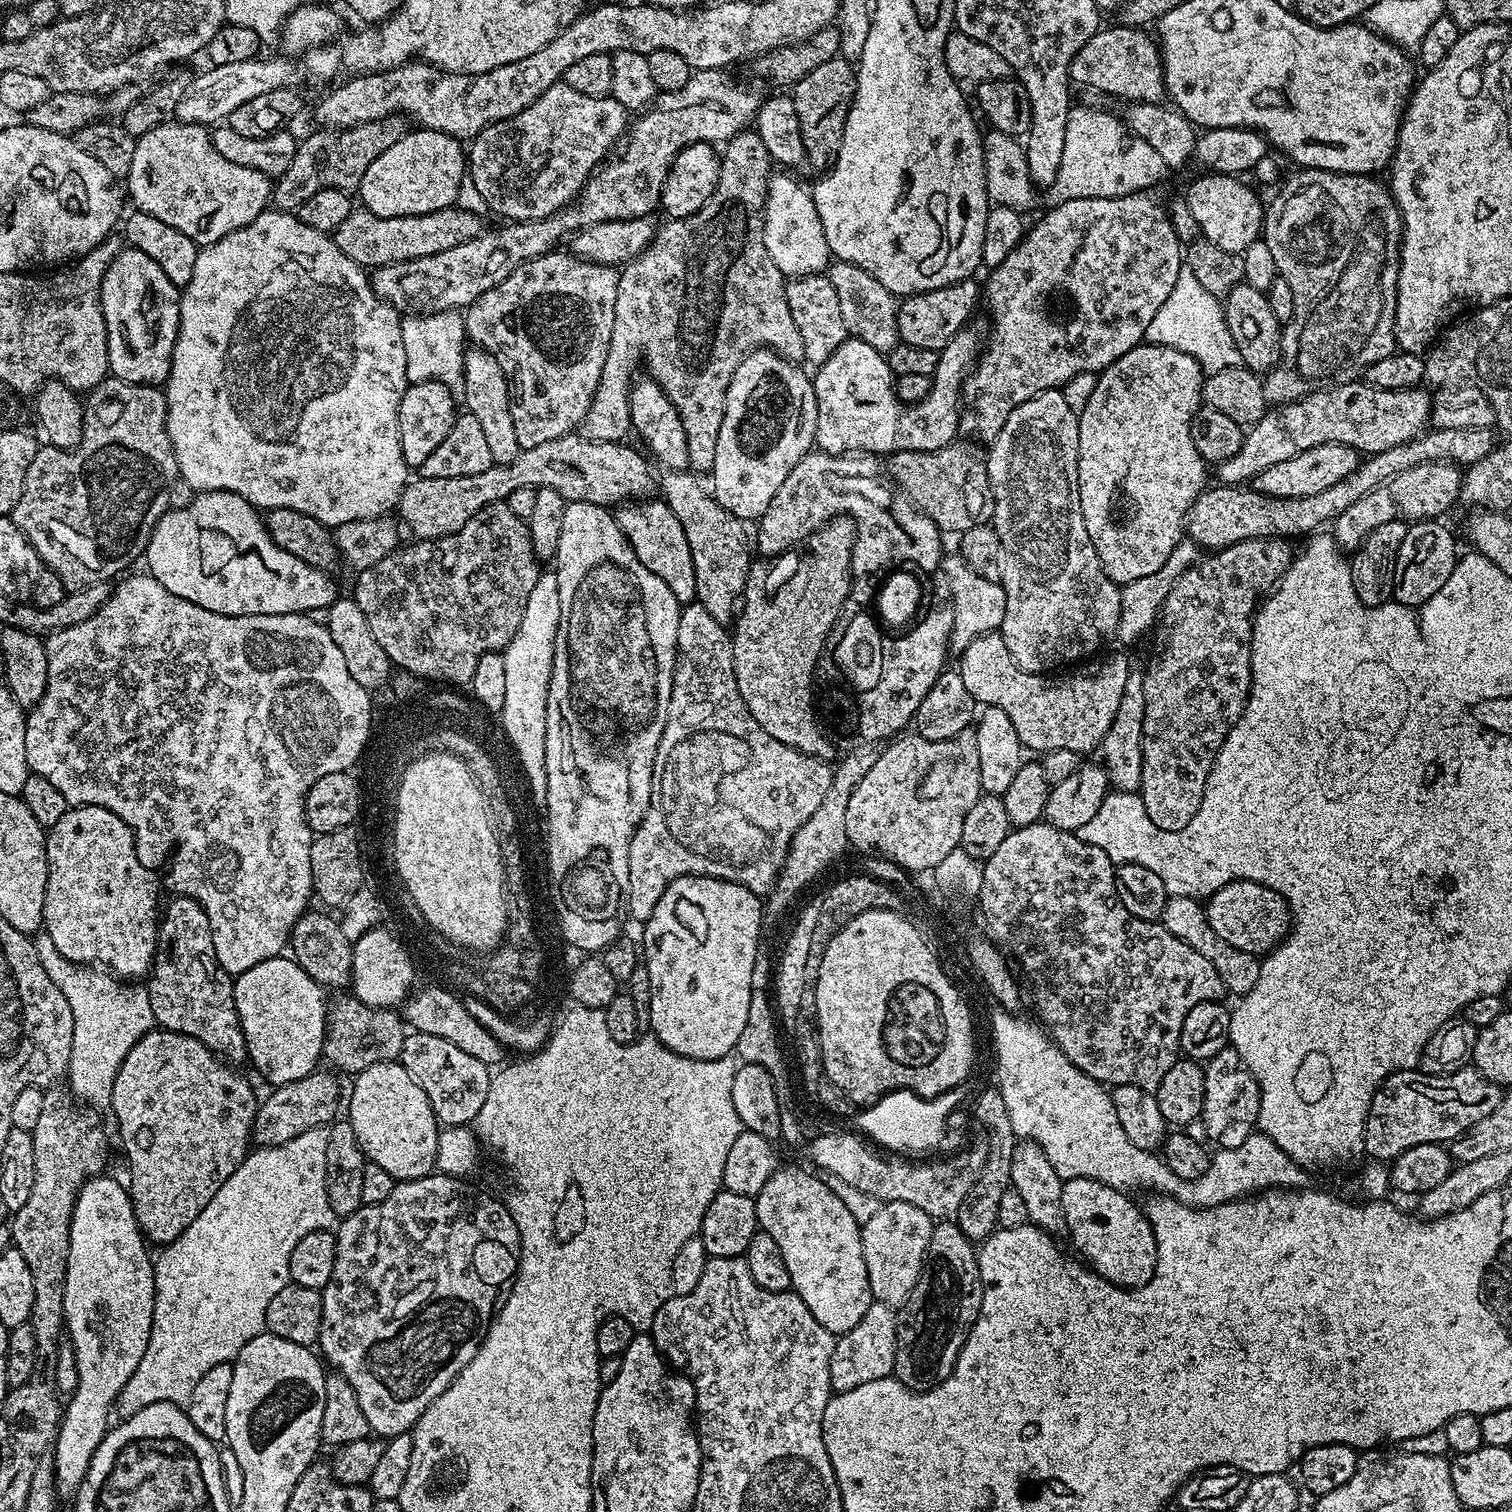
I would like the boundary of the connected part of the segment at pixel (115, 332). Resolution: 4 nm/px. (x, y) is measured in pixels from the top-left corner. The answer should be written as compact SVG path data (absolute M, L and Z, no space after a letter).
M125 247L117 251L108 264L100 287L100 305L104 311L108 335L108 366L113 377L137 385L160 386L167 381L172 369L172 355L176 349L176 333L180 330L181 289L174 287L170 278L162 274L162 266L156 264L132 264L132 251Z

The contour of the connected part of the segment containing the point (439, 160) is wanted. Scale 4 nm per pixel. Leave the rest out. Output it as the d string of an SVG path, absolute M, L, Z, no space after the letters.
M416 130L413 136L399 140L389 145L383 154L383 159L363 177L364 185L360 188L360 196L364 199L363 207L382 218L429 216L432 212L451 209L459 201L456 199L462 196L461 184L466 177L464 152L460 149L461 141L455 136L448 136L445 132L431 130Z

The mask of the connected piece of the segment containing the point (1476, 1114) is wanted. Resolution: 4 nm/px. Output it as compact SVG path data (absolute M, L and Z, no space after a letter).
M1411 1071L1393 1073L1373 1094L1370 1102L1369 1116L1365 1120L1364 1151L1377 1160L1391 1160L1401 1156L1406 1150L1423 1144L1444 1144L1455 1142L1469 1133L1473 1127L1482 1122L1492 1111L1478 1100L1474 1100L1468 1110L1468 1116L1462 1112L1462 1100L1436 1098L1432 1100L1432 1078L1428 1092L1424 1090L1424 1078Z

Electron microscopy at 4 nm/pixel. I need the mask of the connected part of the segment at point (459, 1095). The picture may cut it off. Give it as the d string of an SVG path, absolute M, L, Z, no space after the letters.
M412 1030L404 1037L404 1045L400 1051L398 1063L414 1078L414 1082L424 1091L432 1107L437 1121L444 1126L468 1126L475 1121L482 1110L482 1102L486 1102L486 1094L492 1089L494 1077L491 1076L489 1065L478 1062L466 1050L458 1050L454 1042L446 1042L446 1038L438 1038L434 1034L422 1034Z

